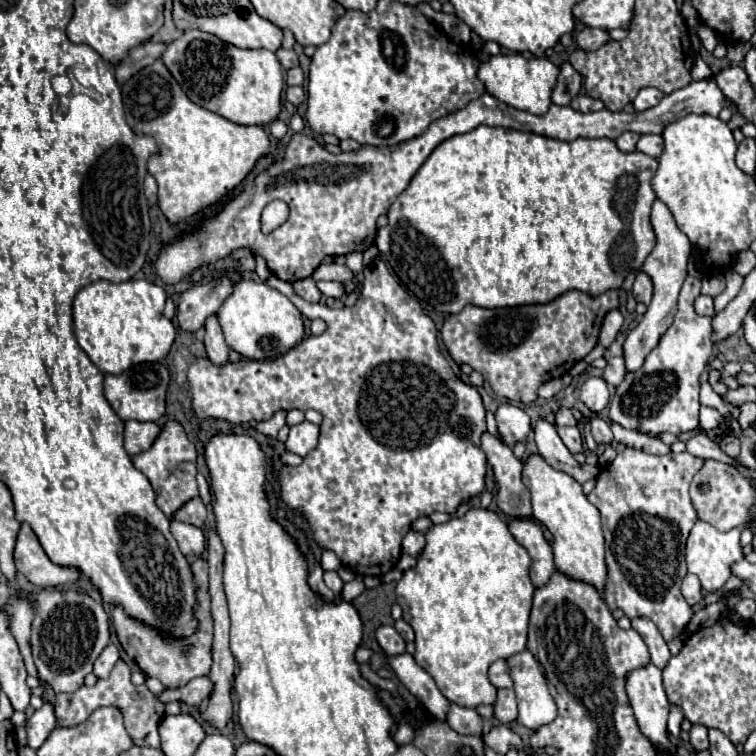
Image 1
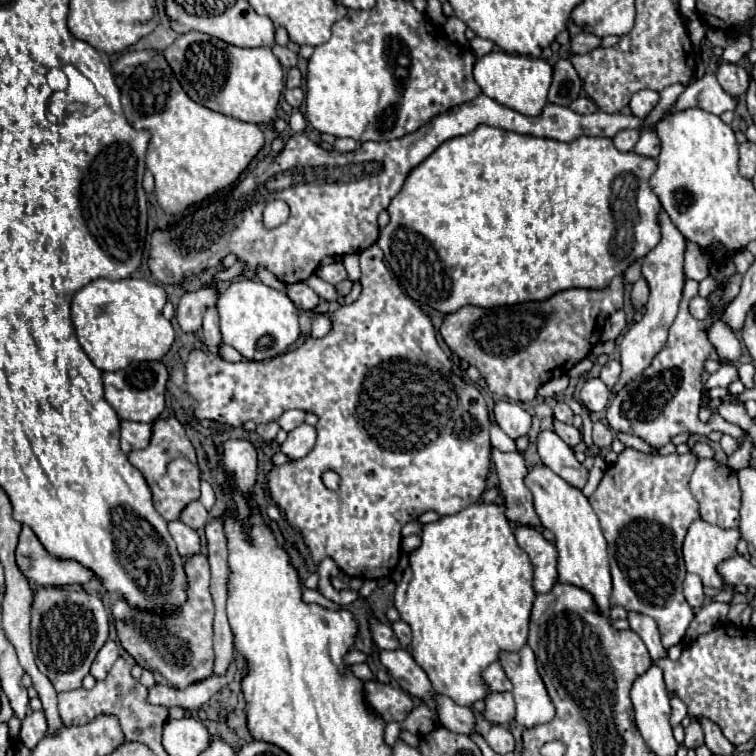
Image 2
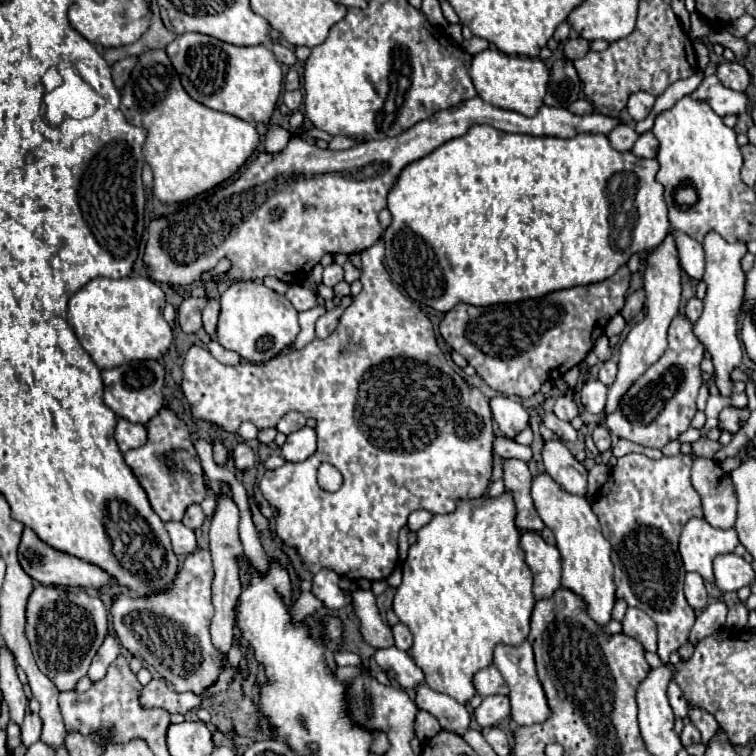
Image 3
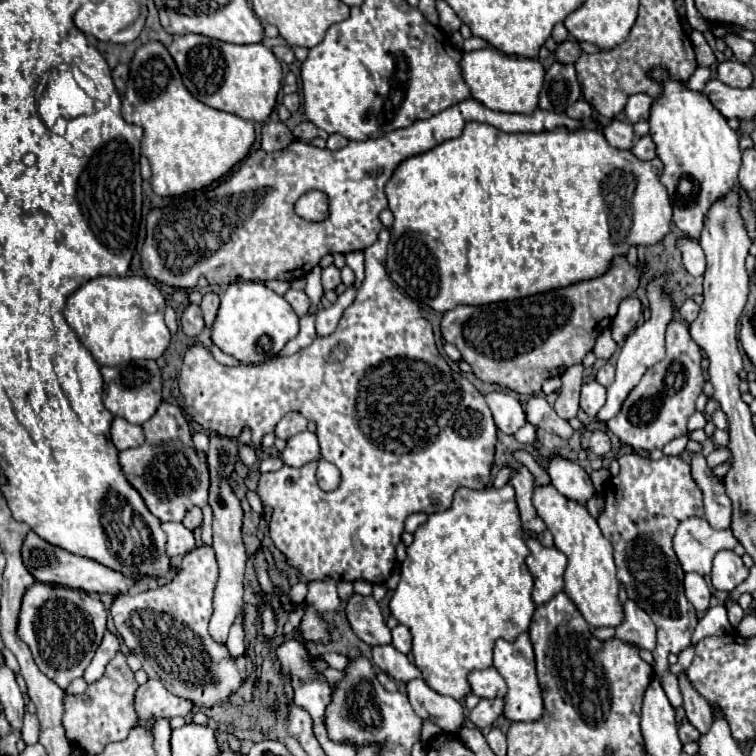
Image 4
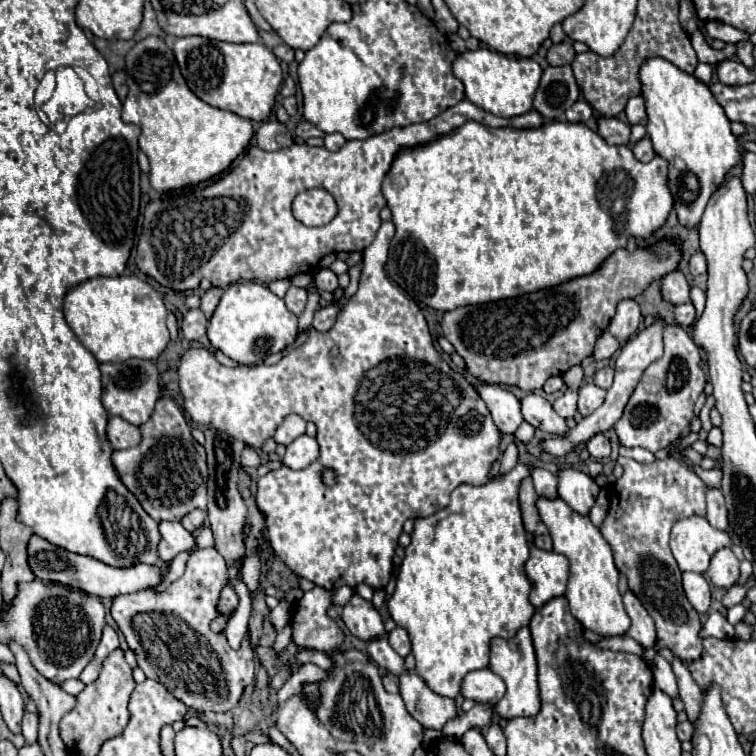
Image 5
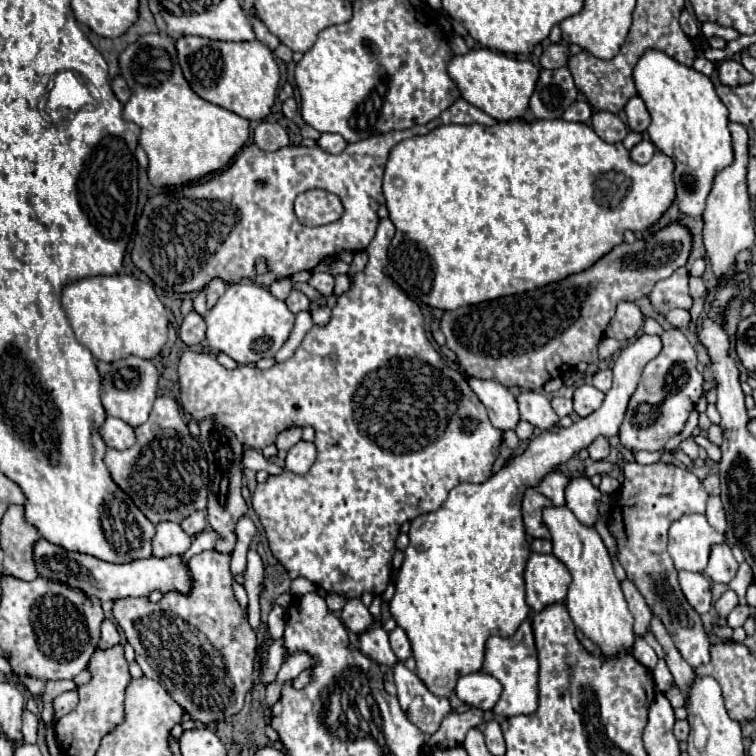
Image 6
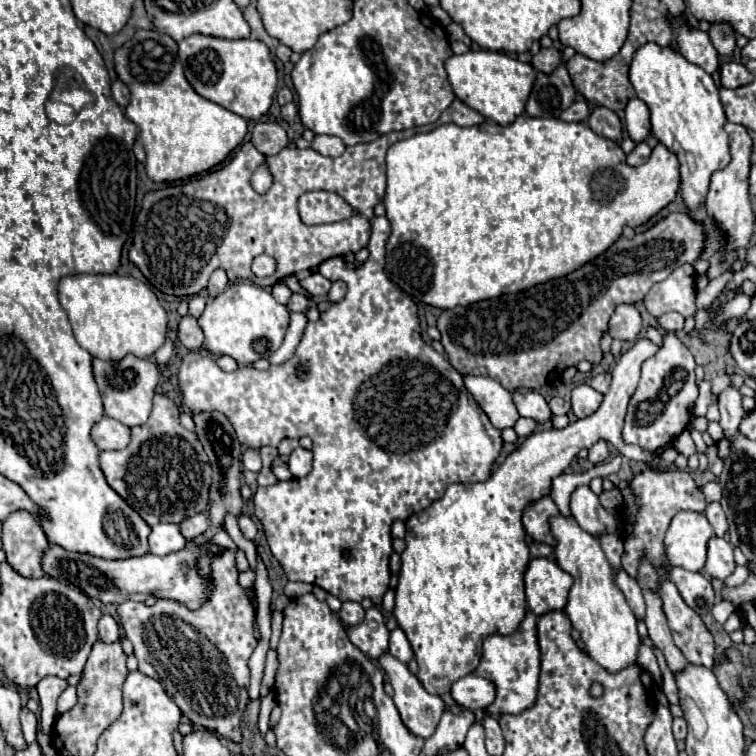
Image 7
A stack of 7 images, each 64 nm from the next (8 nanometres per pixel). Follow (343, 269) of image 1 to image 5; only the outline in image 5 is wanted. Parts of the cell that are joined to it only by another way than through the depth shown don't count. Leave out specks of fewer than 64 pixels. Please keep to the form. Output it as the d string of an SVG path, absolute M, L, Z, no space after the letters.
M322 268L316 272L314 276L314 284L318 290L326 290L326 292L334 292L338 288L338 276L334 272L330 272L328 268Z

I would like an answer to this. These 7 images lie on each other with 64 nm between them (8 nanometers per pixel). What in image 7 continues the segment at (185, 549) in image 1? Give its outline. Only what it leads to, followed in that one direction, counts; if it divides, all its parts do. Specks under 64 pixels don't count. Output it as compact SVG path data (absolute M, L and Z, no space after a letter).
M156 524L148 536L150 552L154 556L166 556L184 548L186 538L180 534L178 524Z

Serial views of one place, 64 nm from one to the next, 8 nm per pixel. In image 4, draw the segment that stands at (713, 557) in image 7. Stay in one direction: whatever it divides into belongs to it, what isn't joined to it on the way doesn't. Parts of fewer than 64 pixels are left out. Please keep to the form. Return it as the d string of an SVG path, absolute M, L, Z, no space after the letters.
M720 550L714 556L710 574L712 574L712 584L716 590L732 592L742 580L746 580L748 568L744 566L742 558L736 556L732 550Z

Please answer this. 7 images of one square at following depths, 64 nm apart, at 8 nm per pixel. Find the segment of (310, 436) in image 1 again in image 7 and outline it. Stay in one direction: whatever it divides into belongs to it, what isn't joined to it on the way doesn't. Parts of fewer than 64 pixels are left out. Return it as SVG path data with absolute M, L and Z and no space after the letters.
M296 448L290 454L288 468L290 468L290 472L292 472L294 478L302 478L302 476L310 474L310 470L312 470L312 452L304 450L304 448Z

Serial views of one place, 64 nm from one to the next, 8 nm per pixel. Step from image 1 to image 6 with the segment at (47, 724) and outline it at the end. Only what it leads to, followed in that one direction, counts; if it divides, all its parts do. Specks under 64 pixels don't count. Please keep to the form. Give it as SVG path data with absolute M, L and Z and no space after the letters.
M24 710L22 734L24 734L24 742L26 744L36 744L36 730L38 730L38 716L34 716L32 712Z

